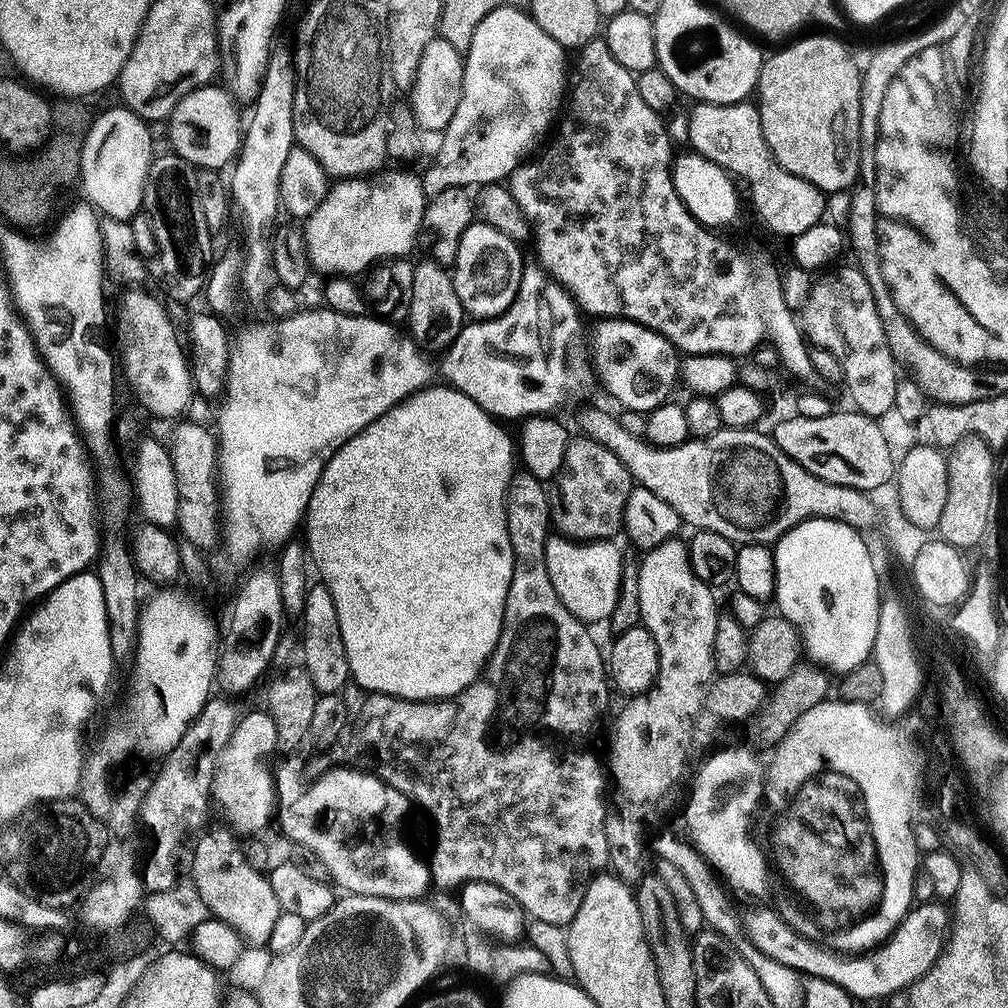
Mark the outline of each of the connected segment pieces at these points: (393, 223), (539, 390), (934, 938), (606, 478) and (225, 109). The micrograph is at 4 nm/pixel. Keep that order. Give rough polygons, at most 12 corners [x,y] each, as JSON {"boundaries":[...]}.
{"boundaries":[[[410,170],[341,181],[304,226],[313,271],[354,278],[426,222]],[[539,266],[459,329],[445,385],[497,421],[597,387],[580,307]],[[940,902],[913,907],[867,954],[841,954],[776,910],[750,913],[766,958],[853,1001],[907,993],[950,940]],[[587,436],[569,441],[550,520],[565,539],[613,539],[636,487]],[[227,87],[194,90],[170,117],[171,151],[224,170],[242,147]]]}

